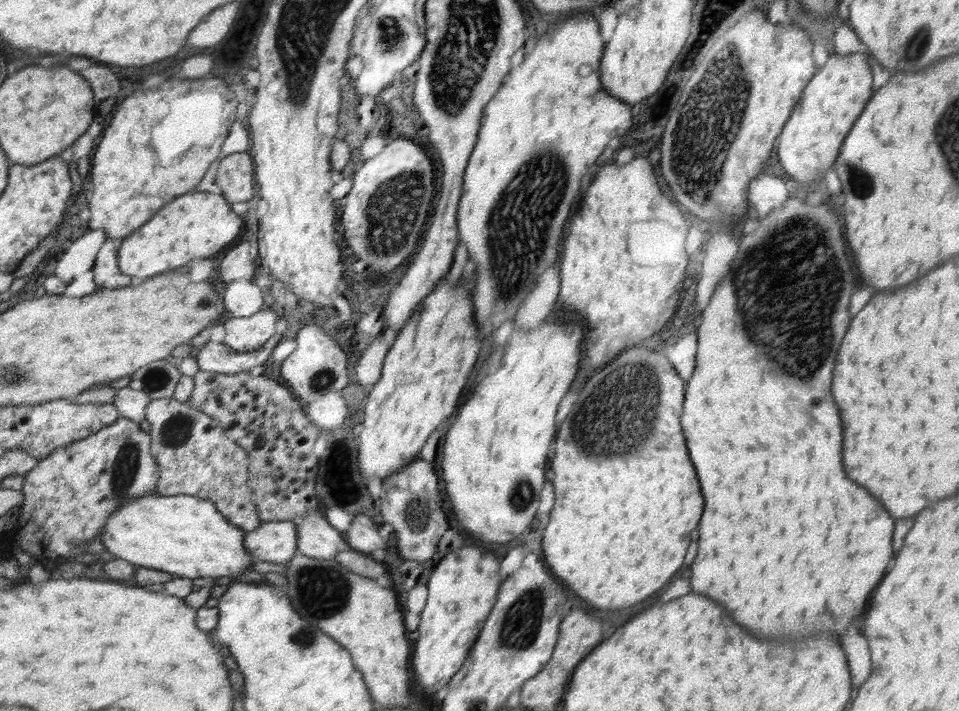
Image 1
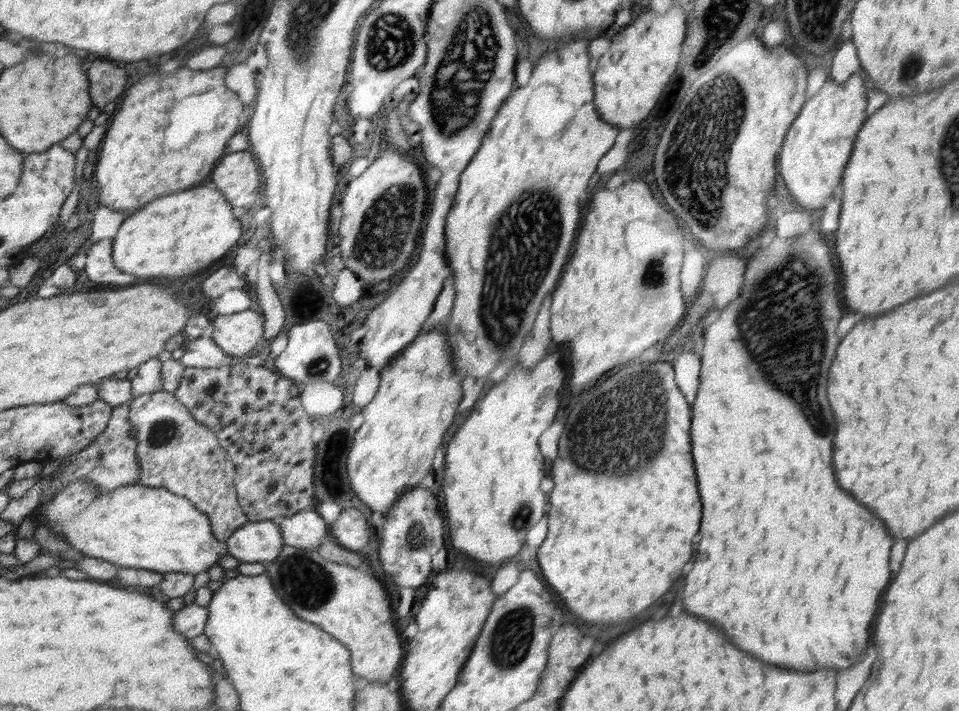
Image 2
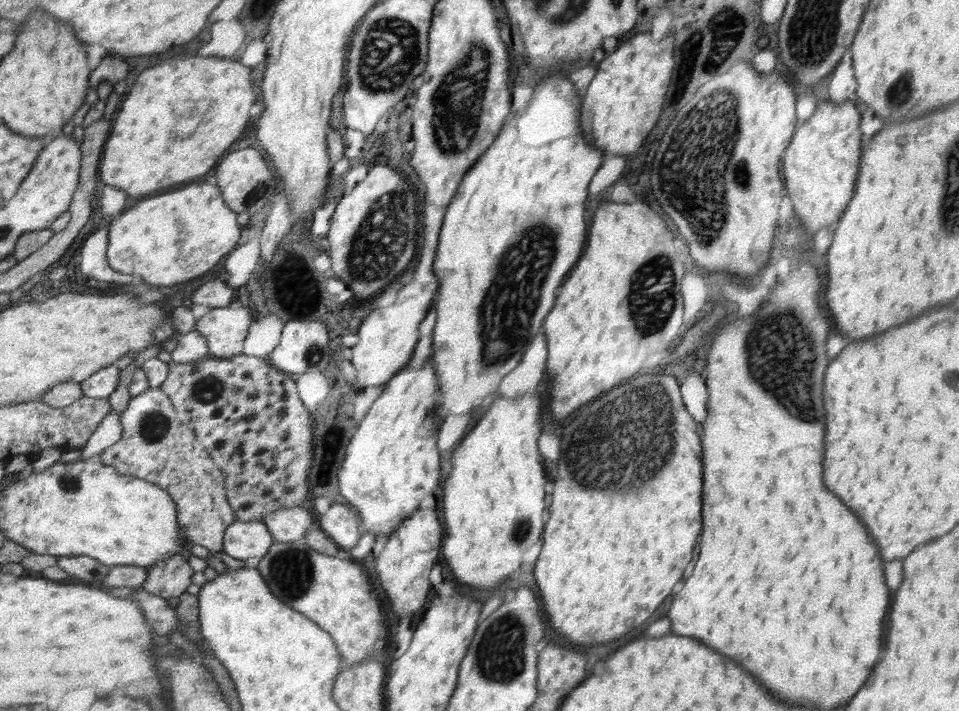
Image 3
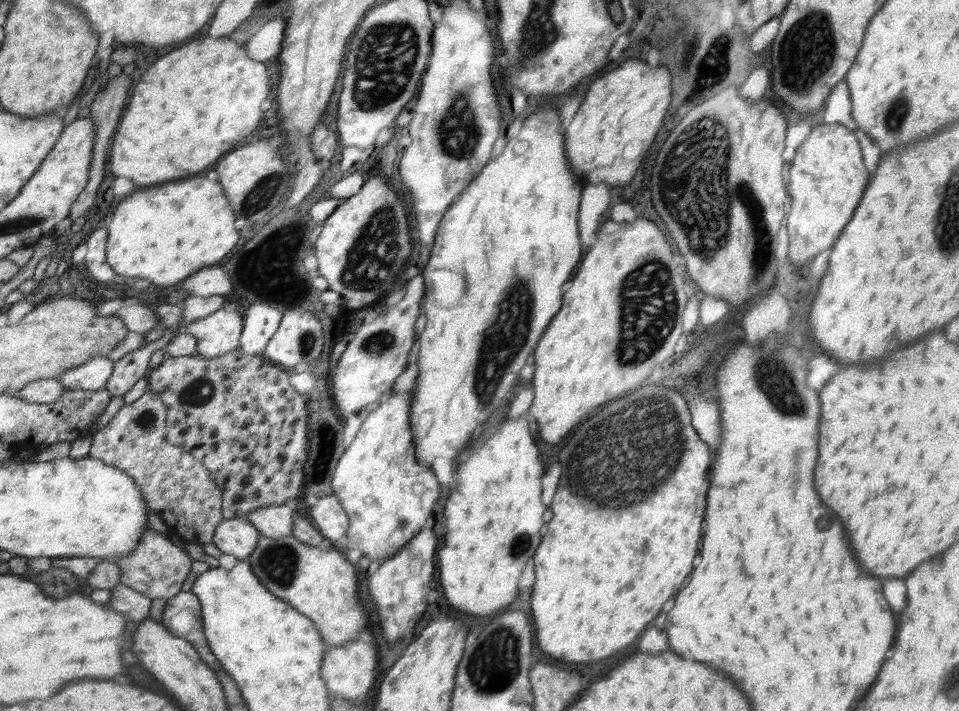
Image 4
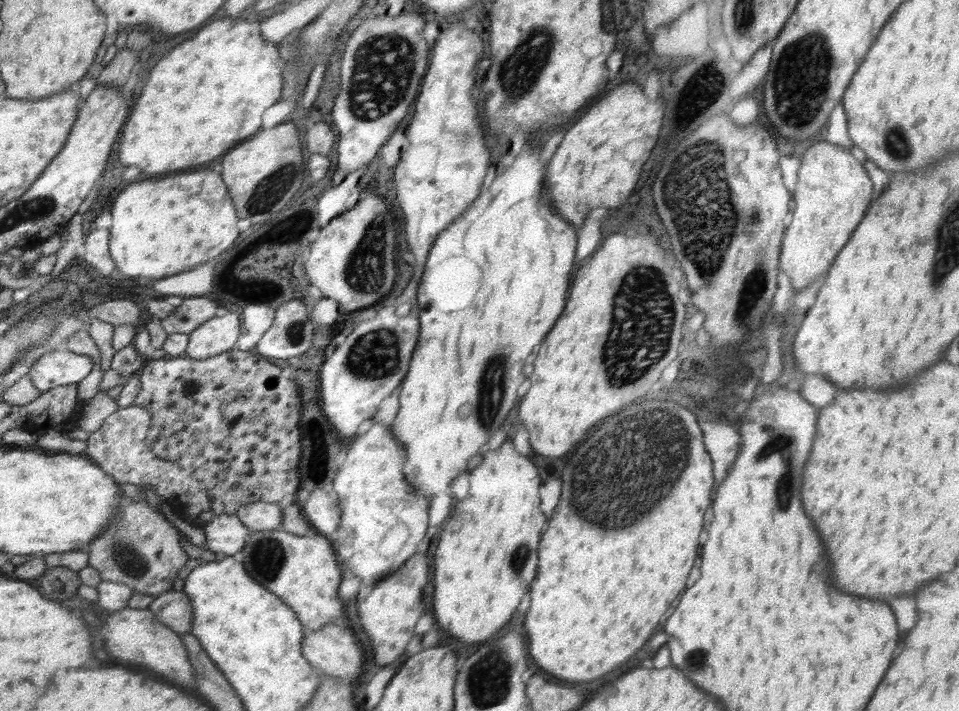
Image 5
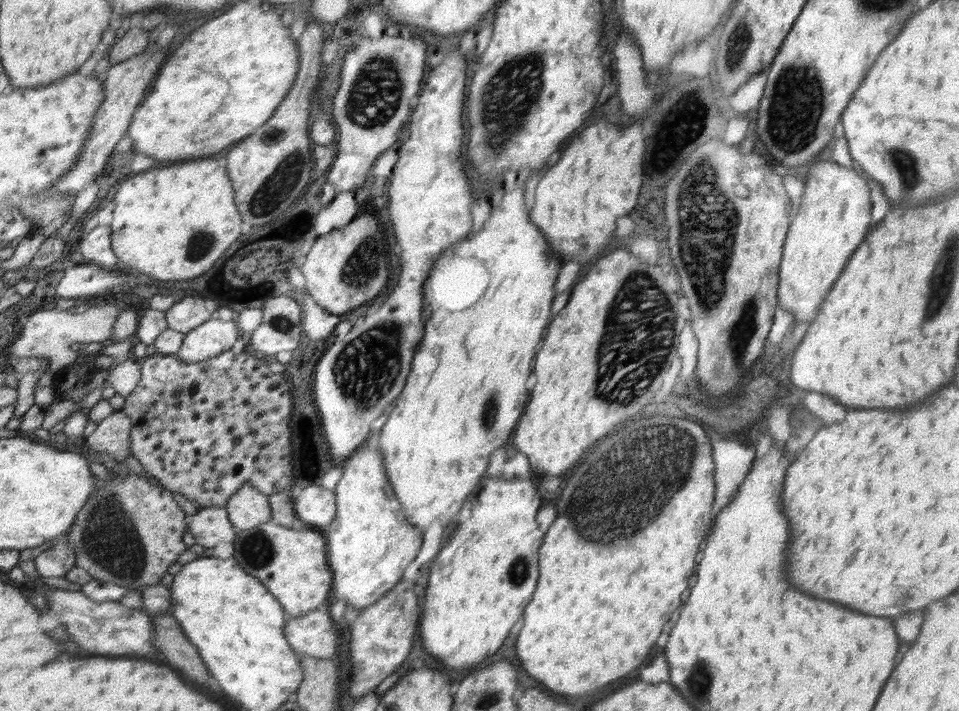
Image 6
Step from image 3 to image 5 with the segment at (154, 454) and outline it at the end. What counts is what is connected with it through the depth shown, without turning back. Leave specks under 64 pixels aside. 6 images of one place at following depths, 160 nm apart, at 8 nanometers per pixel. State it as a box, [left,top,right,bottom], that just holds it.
[83,404,215,528]

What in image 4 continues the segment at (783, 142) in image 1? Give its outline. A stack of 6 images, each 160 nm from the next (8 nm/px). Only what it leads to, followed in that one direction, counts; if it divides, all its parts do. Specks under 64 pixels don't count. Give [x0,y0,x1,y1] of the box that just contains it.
[785,122,870,273]

